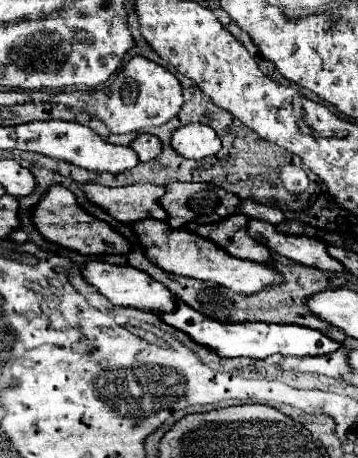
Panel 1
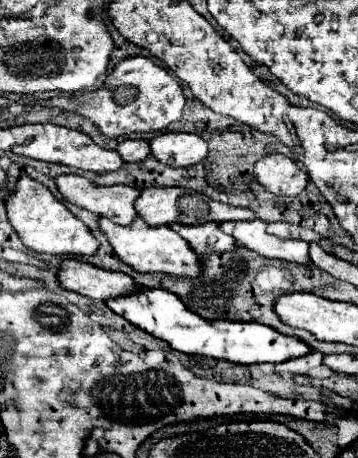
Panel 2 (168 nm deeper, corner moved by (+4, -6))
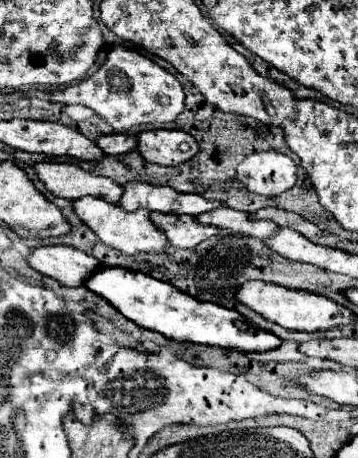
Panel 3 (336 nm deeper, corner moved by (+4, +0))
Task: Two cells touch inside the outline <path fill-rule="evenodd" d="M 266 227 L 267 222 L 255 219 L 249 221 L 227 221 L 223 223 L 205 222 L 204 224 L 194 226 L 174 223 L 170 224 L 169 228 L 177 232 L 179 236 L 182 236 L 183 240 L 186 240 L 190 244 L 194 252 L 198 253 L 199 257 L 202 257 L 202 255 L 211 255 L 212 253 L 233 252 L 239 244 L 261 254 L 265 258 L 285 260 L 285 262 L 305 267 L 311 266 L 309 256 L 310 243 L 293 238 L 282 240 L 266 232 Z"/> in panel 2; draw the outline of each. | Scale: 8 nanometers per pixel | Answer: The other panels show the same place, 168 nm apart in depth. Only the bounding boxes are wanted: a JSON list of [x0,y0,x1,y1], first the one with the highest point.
[[220,220,311,266],[169,222,237,257]]

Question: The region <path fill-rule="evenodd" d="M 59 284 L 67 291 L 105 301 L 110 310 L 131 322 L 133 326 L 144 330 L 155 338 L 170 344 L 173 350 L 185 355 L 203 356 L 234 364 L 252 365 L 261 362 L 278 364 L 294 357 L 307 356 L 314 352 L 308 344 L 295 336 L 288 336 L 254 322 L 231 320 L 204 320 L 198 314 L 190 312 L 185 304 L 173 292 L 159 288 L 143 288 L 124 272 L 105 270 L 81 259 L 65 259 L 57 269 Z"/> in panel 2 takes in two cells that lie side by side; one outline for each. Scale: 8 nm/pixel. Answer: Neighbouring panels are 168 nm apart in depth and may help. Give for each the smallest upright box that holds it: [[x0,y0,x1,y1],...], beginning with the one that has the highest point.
[[57,259,141,301],[105,288,314,365]]

